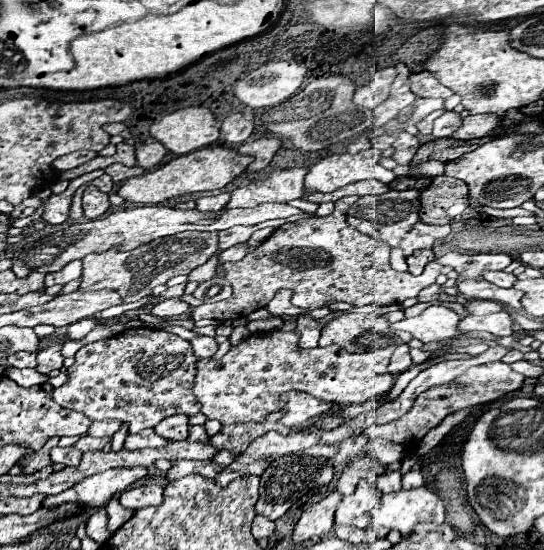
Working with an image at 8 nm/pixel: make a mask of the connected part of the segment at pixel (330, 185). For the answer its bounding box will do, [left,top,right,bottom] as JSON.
[305,148,397,192]

